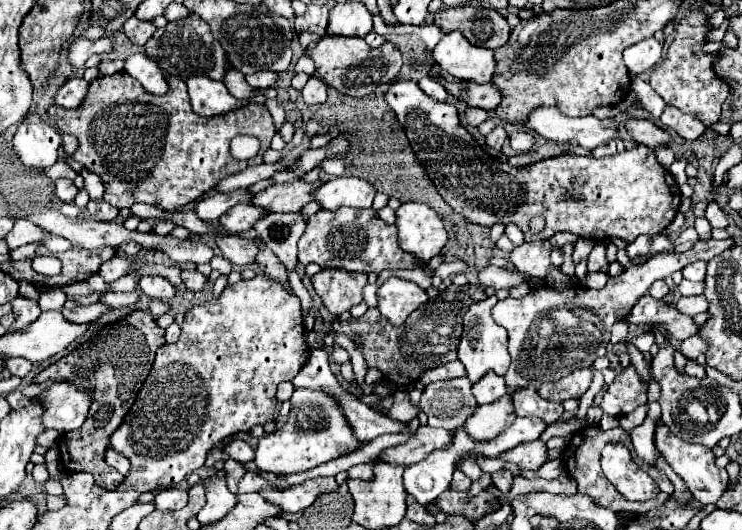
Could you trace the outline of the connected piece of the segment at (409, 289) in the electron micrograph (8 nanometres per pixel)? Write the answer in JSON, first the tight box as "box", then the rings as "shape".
{"box":[379,277,427,327],"shape":[[[399,277],[387,279],[379,287],[379,311],[381,315],[395,327],[403,325],[405,319],[427,301],[425,289],[421,289],[413,281],[405,281]]]}

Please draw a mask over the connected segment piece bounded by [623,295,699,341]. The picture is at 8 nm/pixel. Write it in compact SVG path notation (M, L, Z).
M643 295L633 309L623 319L627 325L661 325L667 335L673 335L675 341L683 341L691 335L697 335L699 325L691 317L679 313L673 305L655 301L651 295Z

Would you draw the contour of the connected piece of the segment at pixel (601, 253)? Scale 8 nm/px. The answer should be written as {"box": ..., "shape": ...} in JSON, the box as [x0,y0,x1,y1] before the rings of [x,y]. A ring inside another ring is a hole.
{"box":[587,243,609,273],"shape":[[[595,243],[593,251],[587,257],[587,267],[589,267],[589,271],[603,271],[603,273],[607,273],[609,263],[605,259],[605,245],[603,243]]]}

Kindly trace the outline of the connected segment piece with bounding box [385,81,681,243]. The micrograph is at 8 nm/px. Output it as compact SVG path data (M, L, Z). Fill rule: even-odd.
M399 81L389 87L385 99L439 195L469 223L491 227L501 217L503 225L517 225L525 233L525 241L545 241L557 231L571 231L593 241L621 237L631 243L639 235L661 233L679 211L681 191L647 147L637 145L603 159L565 153L527 167L515 167L507 159L491 157L473 139L461 125L453 103L427 97L417 83ZM537 215L545 217L545 229L531 233L529 221Z

